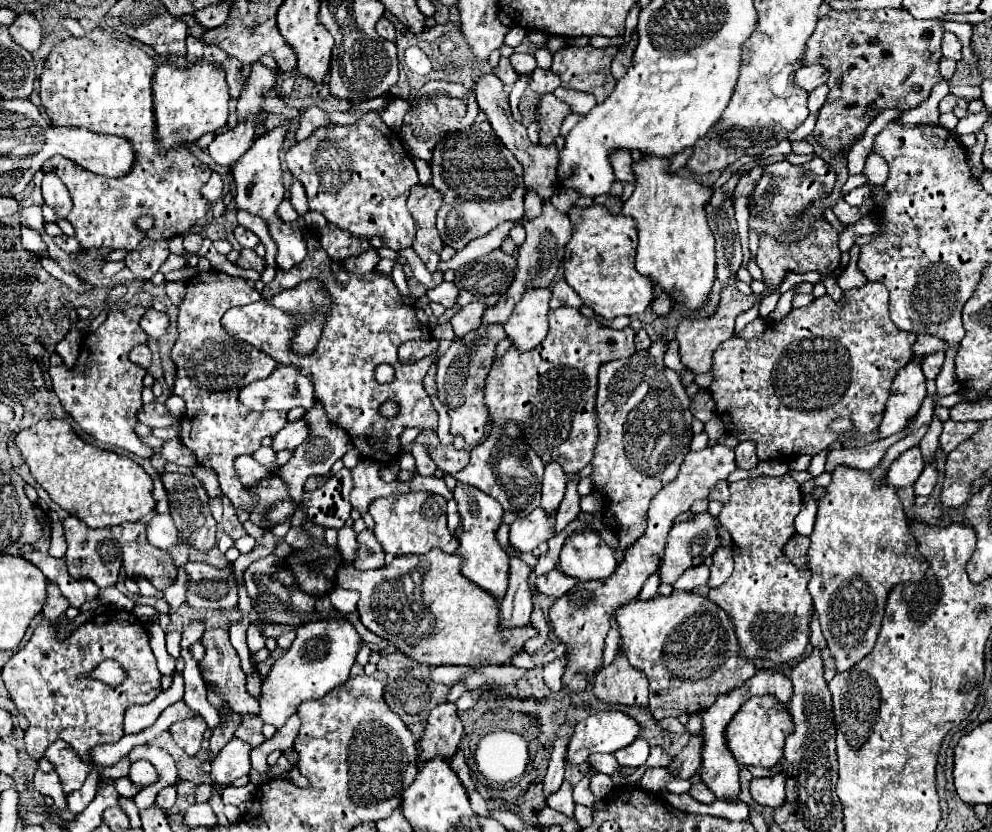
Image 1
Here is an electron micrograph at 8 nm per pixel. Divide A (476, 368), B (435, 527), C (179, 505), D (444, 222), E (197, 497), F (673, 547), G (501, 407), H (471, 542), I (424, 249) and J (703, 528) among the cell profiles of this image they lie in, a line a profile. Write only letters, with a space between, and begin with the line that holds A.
A
B
C E
D
F J
G
H
I

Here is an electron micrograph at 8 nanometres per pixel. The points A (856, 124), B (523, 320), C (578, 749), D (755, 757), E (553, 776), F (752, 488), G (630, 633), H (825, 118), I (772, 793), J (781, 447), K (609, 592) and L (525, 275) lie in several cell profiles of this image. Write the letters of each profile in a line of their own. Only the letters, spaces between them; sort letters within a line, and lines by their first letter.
A H
B
C
D
E
F
G
I
J
K
L

